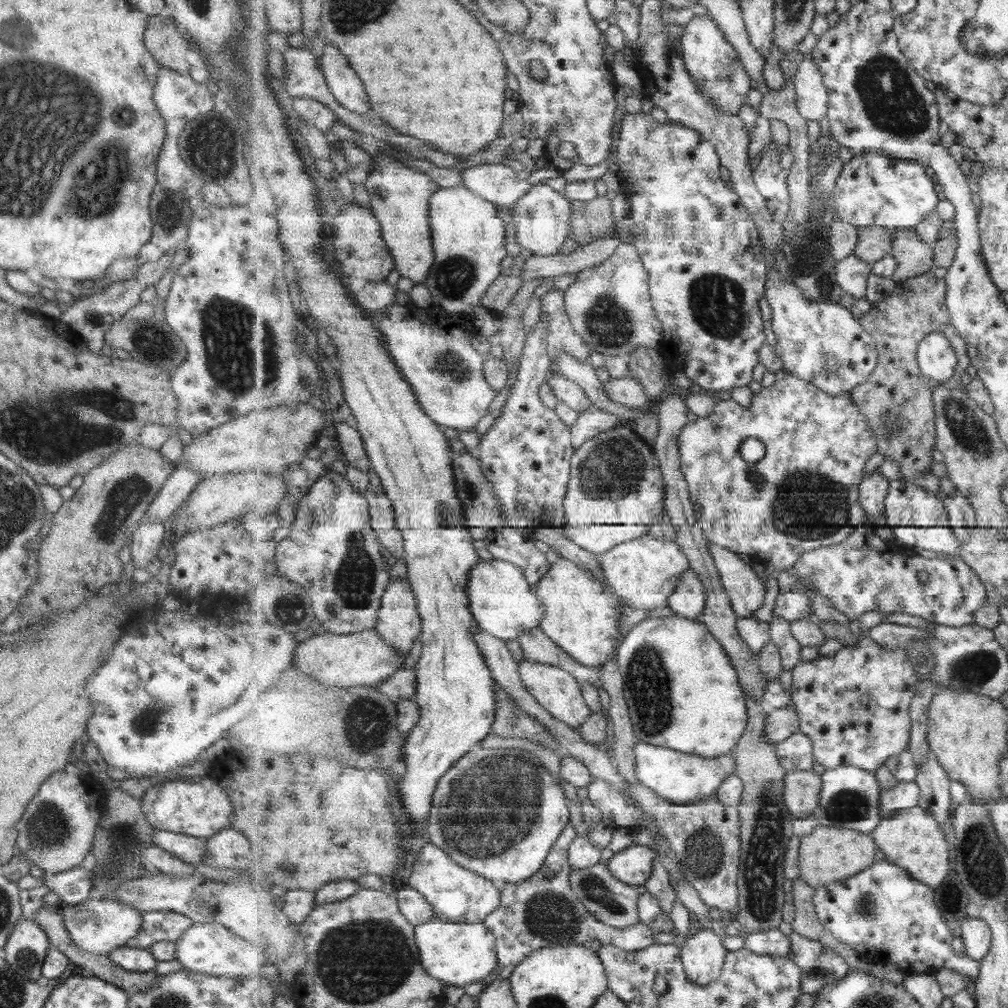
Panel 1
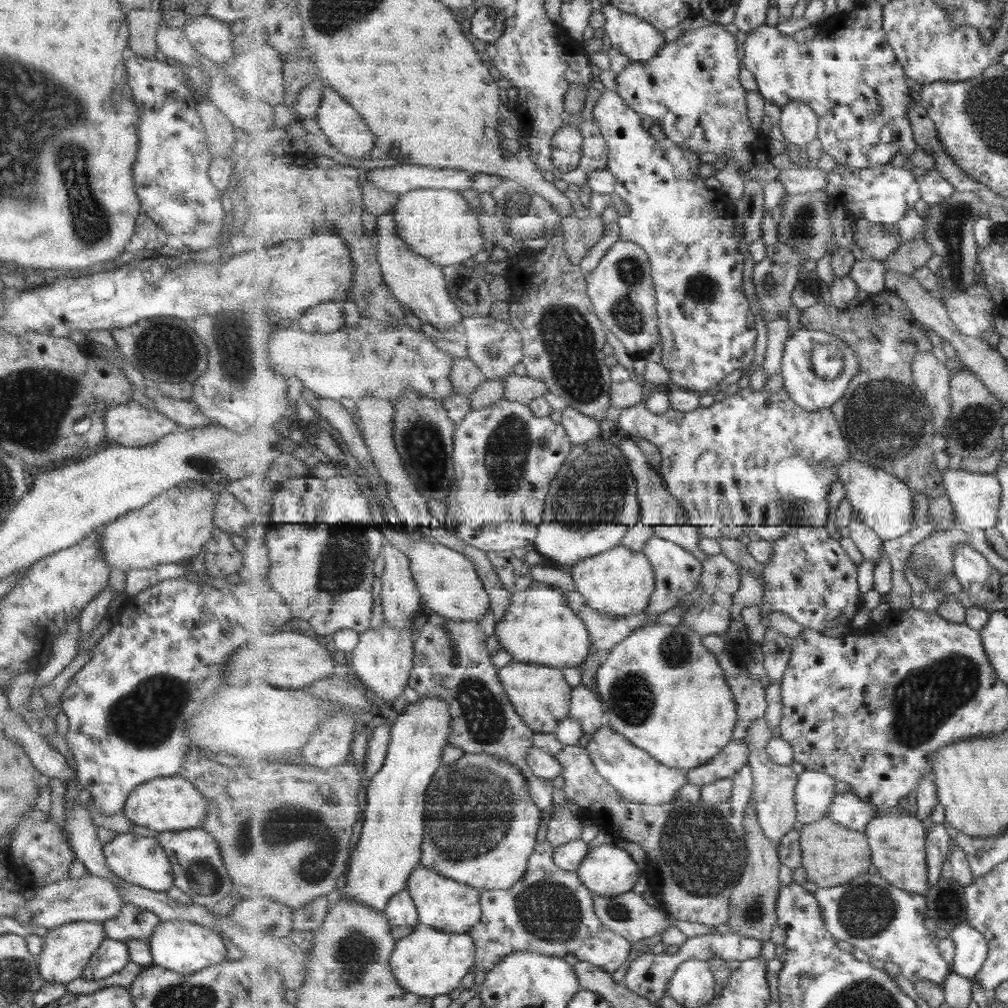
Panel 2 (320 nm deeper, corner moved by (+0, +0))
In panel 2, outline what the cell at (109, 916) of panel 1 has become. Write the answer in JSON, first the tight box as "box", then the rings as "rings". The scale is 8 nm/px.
{"box":[37,922,104,984],"rings":[[[70,922],[41,932],[42,945],[37,956],[37,968],[43,983],[67,984],[80,978],[88,958],[104,939],[101,922]]]}

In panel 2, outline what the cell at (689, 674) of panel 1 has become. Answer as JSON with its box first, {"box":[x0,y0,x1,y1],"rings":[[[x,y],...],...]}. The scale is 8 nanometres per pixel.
{"box":[596,623,739,769],"rings":[[[659,623],[639,627],[631,636],[619,642],[615,648],[608,652],[608,657],[600,665],[596,672],[597,688],[599,697],[605,706],[605,715],[609,720],[609,727],[621,733],[629,742],[635,746],[646,750],[651,756],[654,756],[659,762],[671,768],[694,769],[695,767],[706,765],[711,762],[723,749],[731,742],[735,726],[739,720],[734,691],[730,687],[724,668],[719,664],[719,659],[713,652],[703,646],[704,635],[692,628],[684,625],[669,626]]]}

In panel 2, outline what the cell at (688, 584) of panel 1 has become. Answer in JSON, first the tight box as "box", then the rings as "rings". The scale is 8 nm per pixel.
{"box":[642,535,703,621],"rings":[[[657,535],[647,541],[642,551],[650,558],[655,571],[656,590],[651,596],[649,608],[645,611],[655,621],[659,615],[680,605],[687,594],[694,593],[700,587],[697,582],[702,580],[703,565],[691,551]]]}

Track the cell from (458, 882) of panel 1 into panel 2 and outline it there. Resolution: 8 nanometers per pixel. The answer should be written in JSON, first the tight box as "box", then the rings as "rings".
{"box":[407,866,482,934],"rings":[[[423,866],[411,873],[407,889],[418,906],[421,924],[433,926],[441,931],[465,934],[482,921],[482,903],[480,902],[482,889],[441,876]]]}

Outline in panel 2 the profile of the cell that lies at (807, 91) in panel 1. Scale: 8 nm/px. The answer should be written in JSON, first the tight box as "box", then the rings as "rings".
{"box":[780,100,819,150],"rings":[[[795,100],[783,107],[780,129],[787,143],[807,150],[819,133],[819,116],[807,102]]]}

